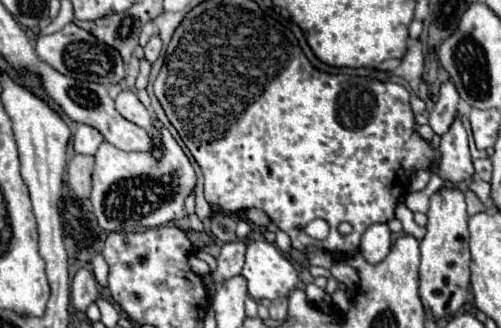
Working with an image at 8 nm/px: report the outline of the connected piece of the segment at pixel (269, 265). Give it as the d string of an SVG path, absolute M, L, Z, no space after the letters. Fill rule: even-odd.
M255 240L247 246L247 260L241 274L247 278L249 294L255 300L287 296L299 280L293 264L267 240Z

